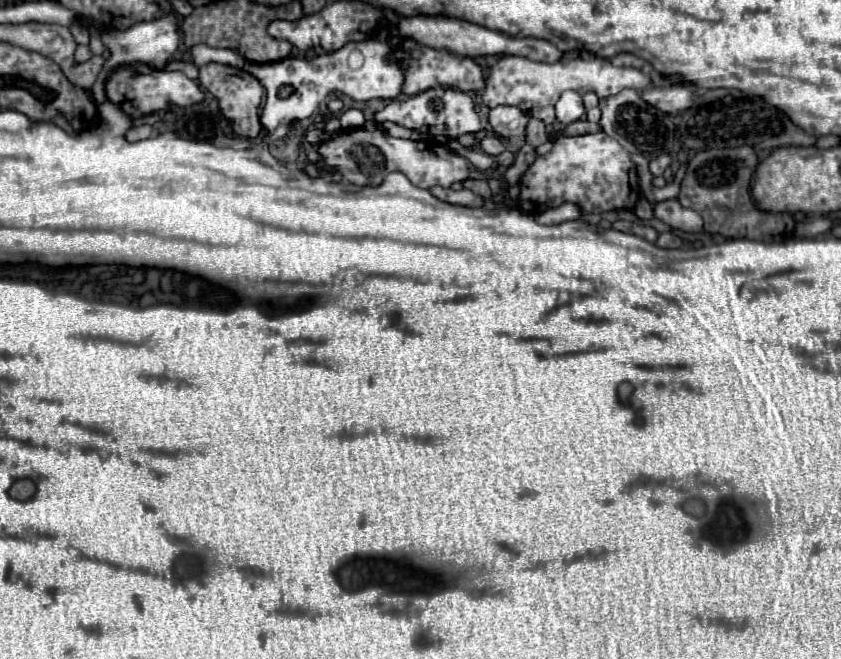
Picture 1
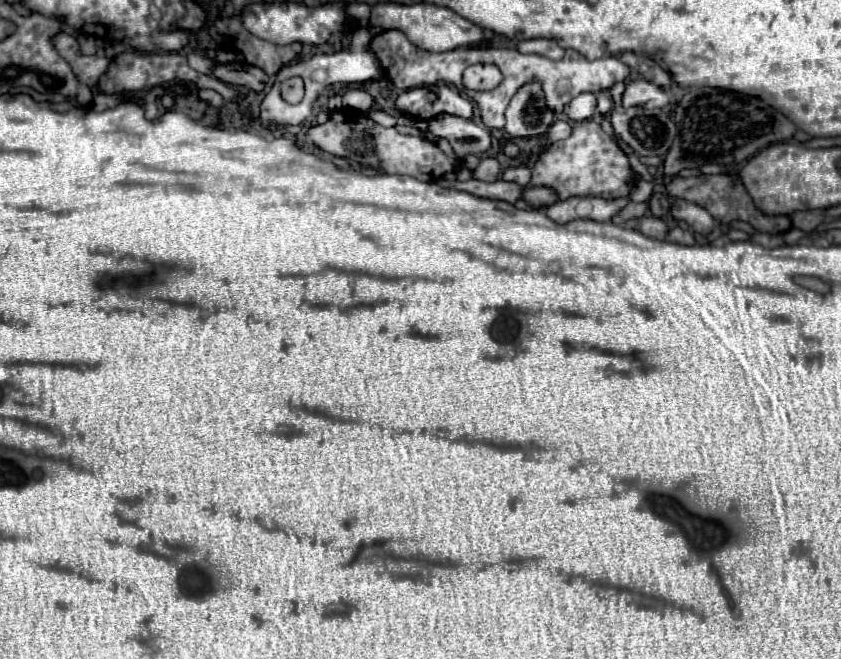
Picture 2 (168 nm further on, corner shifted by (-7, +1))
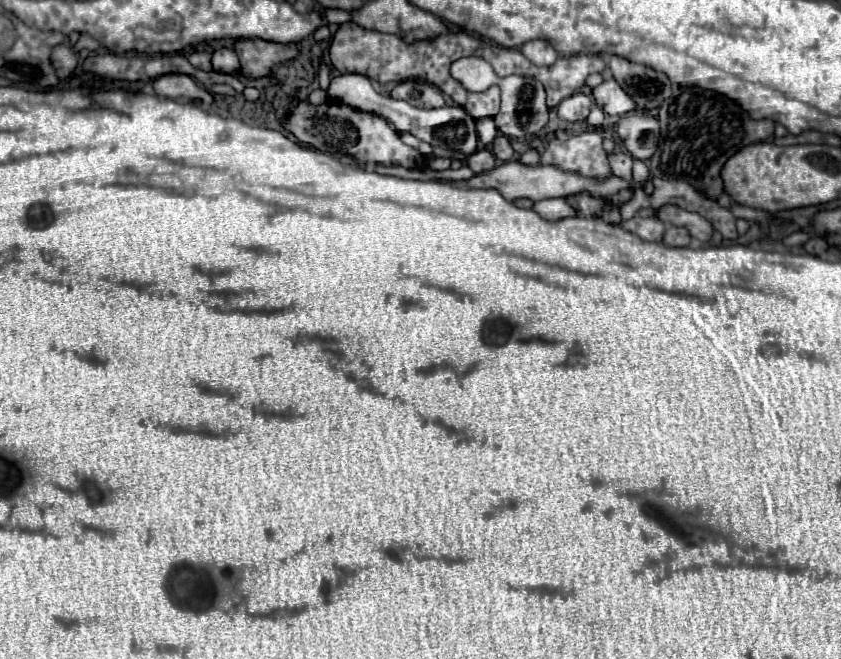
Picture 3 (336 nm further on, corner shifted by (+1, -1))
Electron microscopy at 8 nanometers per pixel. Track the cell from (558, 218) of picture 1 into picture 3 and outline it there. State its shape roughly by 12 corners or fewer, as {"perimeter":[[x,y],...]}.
{"perimeter":[[542,199],[534,211],[546,221],[574,217],[564,199]]}

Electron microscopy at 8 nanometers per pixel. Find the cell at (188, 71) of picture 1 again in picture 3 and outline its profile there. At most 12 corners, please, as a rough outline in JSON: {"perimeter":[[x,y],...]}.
{"perimeter":[[196,51],[188,57],[194,67],[210,71],[210,55]]}

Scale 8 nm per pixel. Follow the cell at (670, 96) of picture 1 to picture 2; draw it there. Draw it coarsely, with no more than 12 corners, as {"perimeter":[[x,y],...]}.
{"perimeter":[[634,79],[622,93],[624,107],[664,107],[668,93]]}

